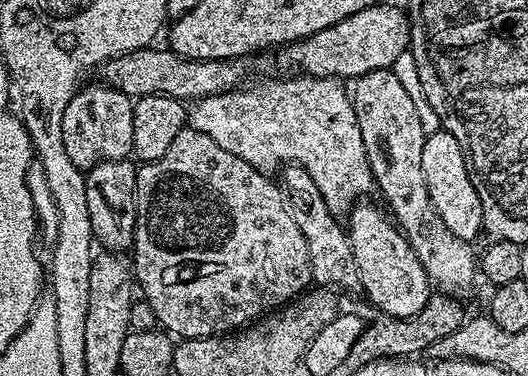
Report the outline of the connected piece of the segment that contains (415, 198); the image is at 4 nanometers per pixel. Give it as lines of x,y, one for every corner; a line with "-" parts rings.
392,69
372,70
352,83
351,97
359,132
363,136
363,148
371,164
373,181
376,189
378,191
381,189
381,194
385,197
384,205
388,213
395,219
401,233
411,244
419,264
423,264
427,272
430,283
436,289
438,286
445,294
467,293
473,286
473,277
475,279
478,277
479,262
475,257
475,250
473,254
472,248
469,247
472,245
450,232
447,224
443,224
439,212
435,212
431,204
431,196
427,192
427,176
423,176
423,144
427,135
423,124
419,124
419,112
415,112
415,103
411,101
407,88
399,84
399,76
395,76

